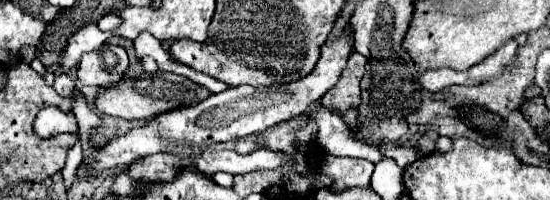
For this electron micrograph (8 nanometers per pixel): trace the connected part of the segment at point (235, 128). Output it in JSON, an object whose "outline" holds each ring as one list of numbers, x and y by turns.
{"outline":[[346,38,326,42,322,46,322,56,320,56,316,68,302,80,288,82,288,84,274,84,274,86,266,86,266,88,254,88,254,86,234,86,232,88,230,86,228,90,224,90,220,94,212,94,210,98,198,102,196,106,172,110,158,118,152,118,146,126,132,128,128,134,116,136,100,148,92,146,92,130,102,124,102,116,86,104,84,96,76,98,72,108,74,108,74,116,78,120,78,128,80,128,80,136,82,136,80,142,82,142,82,152,84,152,84,162,78,168,78,176,90,178,90,176,102,174,104,170,126,168,132,160,154,154,154,152,162,152,170,146,192,146,192,148,204,150,216,142,238,140,238,138,244,138,250,134,264,132,266,128,276,126,278,122,296,118,338,82,338,78,346,66,350,50,352,48,346,42]]}

